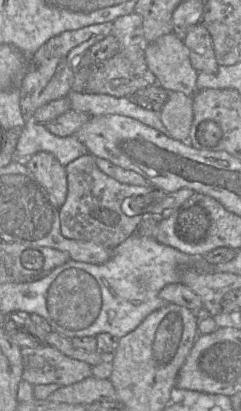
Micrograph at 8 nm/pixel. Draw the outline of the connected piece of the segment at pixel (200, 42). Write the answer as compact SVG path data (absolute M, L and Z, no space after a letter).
M199 23L181 37L189 51L189 58L197 72L216 73L219 64L216 60L211 36L206 27Z

